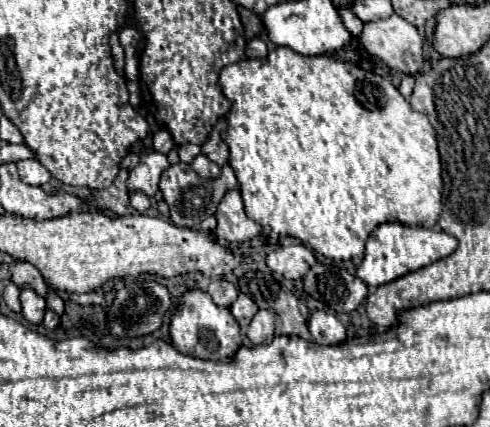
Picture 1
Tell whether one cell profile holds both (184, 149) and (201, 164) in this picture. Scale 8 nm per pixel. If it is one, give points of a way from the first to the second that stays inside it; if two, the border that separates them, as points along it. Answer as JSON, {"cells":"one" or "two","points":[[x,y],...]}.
{"cells":"two","points":[[190,164],[193,161],[193,158],[195,158],[195,156],[198,156],[200,153],[202,153]]}

